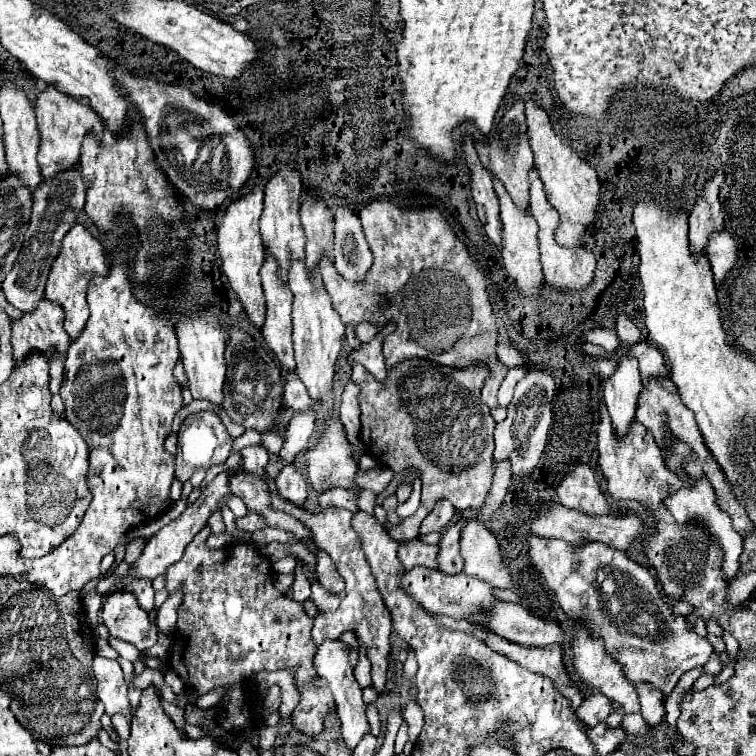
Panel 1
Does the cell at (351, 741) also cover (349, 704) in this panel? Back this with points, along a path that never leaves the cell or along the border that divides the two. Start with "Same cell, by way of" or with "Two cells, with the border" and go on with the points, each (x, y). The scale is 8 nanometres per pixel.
Same cell, by way of (348, 723)

